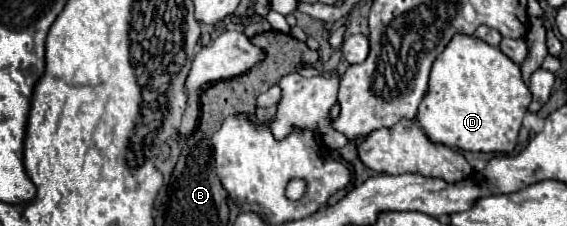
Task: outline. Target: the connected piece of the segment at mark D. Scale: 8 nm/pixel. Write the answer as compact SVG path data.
M455 35L447 49L433 63L429 93L419 105L417 121L421 127L425 127L425 135L431 143L447 145L461 151L513 153L517 145L517 133L521 129L521 121L529 103L531 91L521 79L519 65L515 65L507 55L503 55L499 47L491 47L471 35Z

